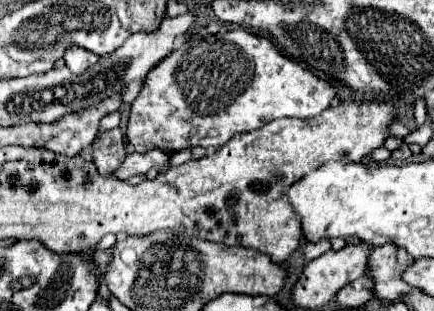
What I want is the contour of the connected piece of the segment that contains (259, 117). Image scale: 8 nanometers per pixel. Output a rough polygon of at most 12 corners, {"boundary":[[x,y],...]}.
{"boundary":[[245,29],[145,77],[137,153],[315,117],[335,87]]}

